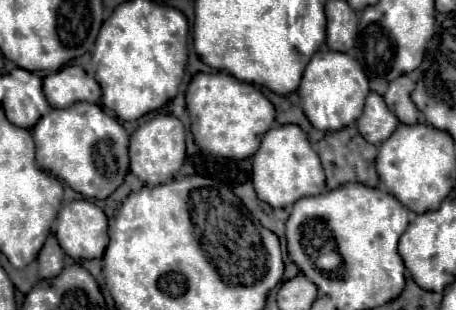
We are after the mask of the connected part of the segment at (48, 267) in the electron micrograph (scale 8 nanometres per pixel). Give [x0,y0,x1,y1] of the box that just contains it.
[37,234,65,278]

